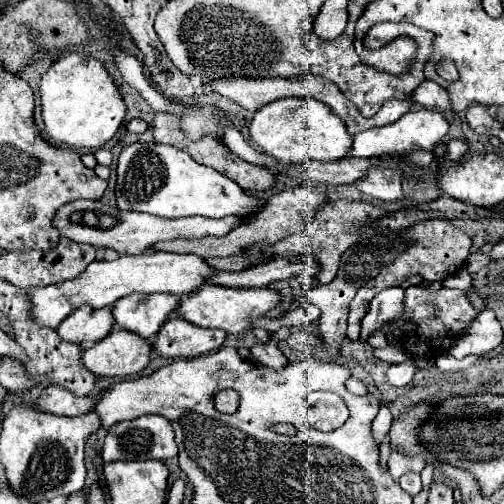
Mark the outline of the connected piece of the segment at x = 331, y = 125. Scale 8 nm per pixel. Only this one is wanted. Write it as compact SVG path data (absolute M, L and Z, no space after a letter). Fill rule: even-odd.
M282 98L274 100L254 112L250 122L250 140L268 156L286 164L300 164L308 160L336 162L350 150L352 136L346 132L344 122L334 118L332 110L312 98Z

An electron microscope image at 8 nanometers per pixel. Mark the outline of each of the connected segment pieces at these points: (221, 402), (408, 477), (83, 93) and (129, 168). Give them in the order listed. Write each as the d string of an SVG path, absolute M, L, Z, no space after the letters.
M222 390L214 396L214 406L220 410L220 412L226 412L226 414L232 414L236 408L238 408L238 400L236 400L236 392L234 390Z
M404 474L402 478L400 478L400 486L402 486L402 490L404 492L408 492L408 494L418 494L420 490L422 490L422 482L420 482L420 474Z
M68 52L50 66L40 80L40 98L46 104L42 120L48 136L72 150L104 146L118 132L126 114L126 104L102 62L80 52Z
M136 142L126 146L118 156L118 180L116 180L116 202L120 210L148 212L162 218L186 218L186 216L246 216L264 206L264 200L246 196L246 192L216 172L214 168L198 164L188 152L174 146L162 146L154 142Z

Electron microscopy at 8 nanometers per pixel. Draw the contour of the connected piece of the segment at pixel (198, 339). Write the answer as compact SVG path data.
M170 316L158 330L152 350L160 358L192 358L218 350L224 338L222 330L198 328L178 316Z

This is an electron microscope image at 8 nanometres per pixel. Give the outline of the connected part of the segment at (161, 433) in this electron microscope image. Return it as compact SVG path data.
M160 414L140 416L128 422L120 422L112 426L104 438L102 446L102 460L116 462L116 460L168 460L178 454L172 424L168 418Z

